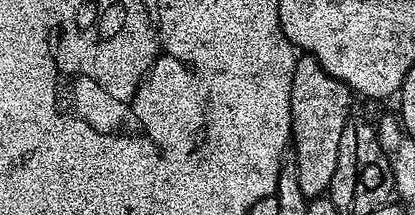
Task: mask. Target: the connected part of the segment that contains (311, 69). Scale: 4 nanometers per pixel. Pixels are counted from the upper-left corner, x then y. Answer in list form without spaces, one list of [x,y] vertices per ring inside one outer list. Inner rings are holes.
[[[309,53],[298,55],[291,82],[291,150],[295,152],[293,163],[299,188],[306,199],[324,195],[338,166],[339,141],[343,127],[351,118],[349,108],[353,93],[345,83],[327,74],[317,59]]]

